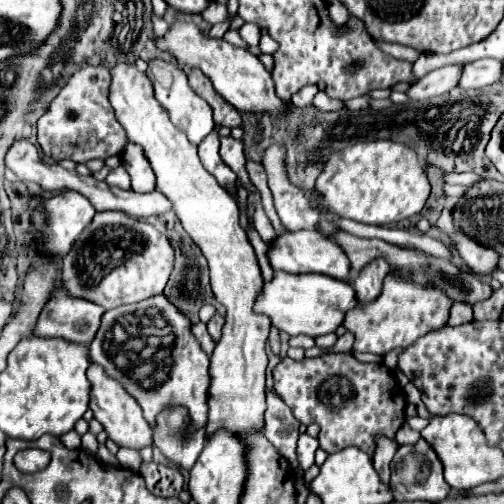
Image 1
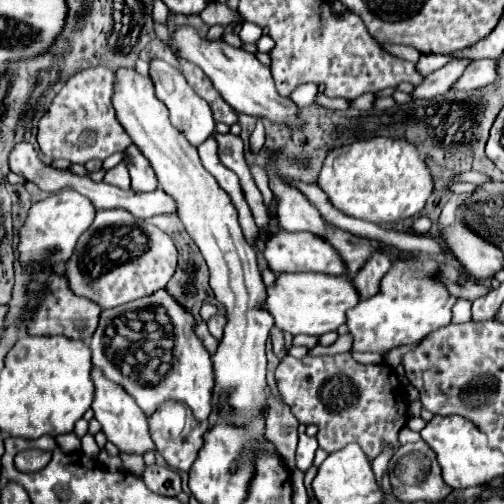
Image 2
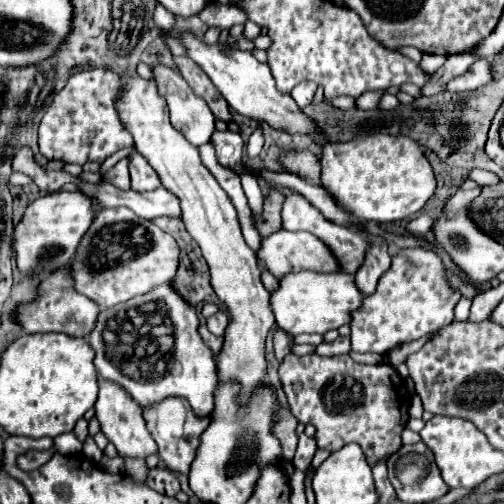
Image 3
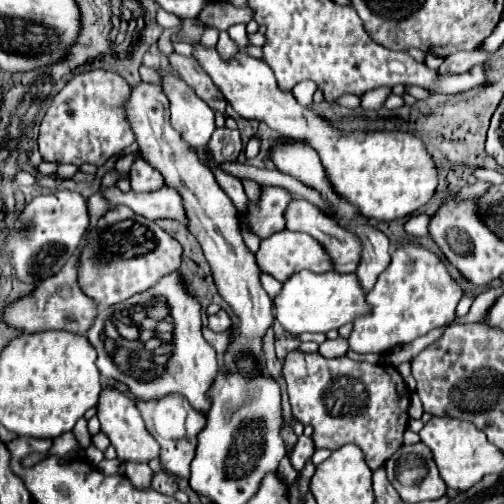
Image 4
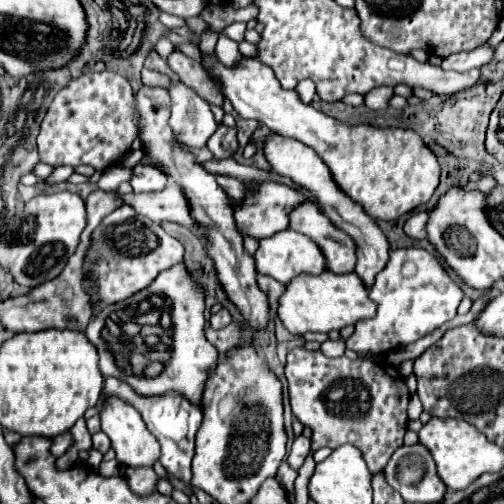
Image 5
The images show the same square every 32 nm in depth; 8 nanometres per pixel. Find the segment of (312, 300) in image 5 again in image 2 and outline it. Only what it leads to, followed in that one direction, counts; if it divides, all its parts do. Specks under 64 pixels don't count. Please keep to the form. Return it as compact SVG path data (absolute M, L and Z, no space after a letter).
M316 272L278 274L274 286L268 288L266 308L274 316L274 324L282 332L316 334L322 336L346 324L346 312L356 308L360 294L356 292L350 276L320 276Z

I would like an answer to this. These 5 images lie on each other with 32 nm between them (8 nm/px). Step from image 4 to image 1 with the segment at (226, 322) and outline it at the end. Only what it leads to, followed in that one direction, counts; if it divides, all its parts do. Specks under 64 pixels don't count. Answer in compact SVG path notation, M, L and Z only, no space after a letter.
M214 314L208 322L208 332L214 340L220 340L220 334L222 334L222 326L224 326L224 318L220 314Z

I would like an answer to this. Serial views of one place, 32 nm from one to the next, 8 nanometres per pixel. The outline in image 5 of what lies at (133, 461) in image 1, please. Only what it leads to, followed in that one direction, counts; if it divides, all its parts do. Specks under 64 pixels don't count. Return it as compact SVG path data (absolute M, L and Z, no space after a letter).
M126 468L128 486L140 496L148 496L158 486L158 474L152 468Z

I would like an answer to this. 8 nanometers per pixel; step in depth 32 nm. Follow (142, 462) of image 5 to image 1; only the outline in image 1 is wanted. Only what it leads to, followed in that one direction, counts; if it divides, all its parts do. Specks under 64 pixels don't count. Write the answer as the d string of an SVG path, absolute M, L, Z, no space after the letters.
M90 364L88 368L88 380L92 384L92 398L90 398L90 408L94 412L94 418L104 426L104 432L108 434L110 440L114 440L120 448L134 448L142 450L146 446L152 446L152 430L150 424L142 416L142 408L138 406L132 396L112 378L106 376L106 372L98 364Z

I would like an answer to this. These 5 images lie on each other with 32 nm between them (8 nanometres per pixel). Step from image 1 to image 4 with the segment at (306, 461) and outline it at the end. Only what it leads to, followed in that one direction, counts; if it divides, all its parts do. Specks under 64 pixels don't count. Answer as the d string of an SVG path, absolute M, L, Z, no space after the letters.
M300 436L298 442L294 444L292 448L292 454L290 454L290 464L300 470L304 466L304 462L314 454L314 446L312 446L312 438L306 438L306 436Z

